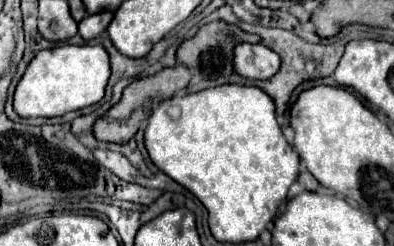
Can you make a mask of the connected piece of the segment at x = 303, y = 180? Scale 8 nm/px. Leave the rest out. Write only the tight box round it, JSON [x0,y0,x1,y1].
[298,164,320,192]

